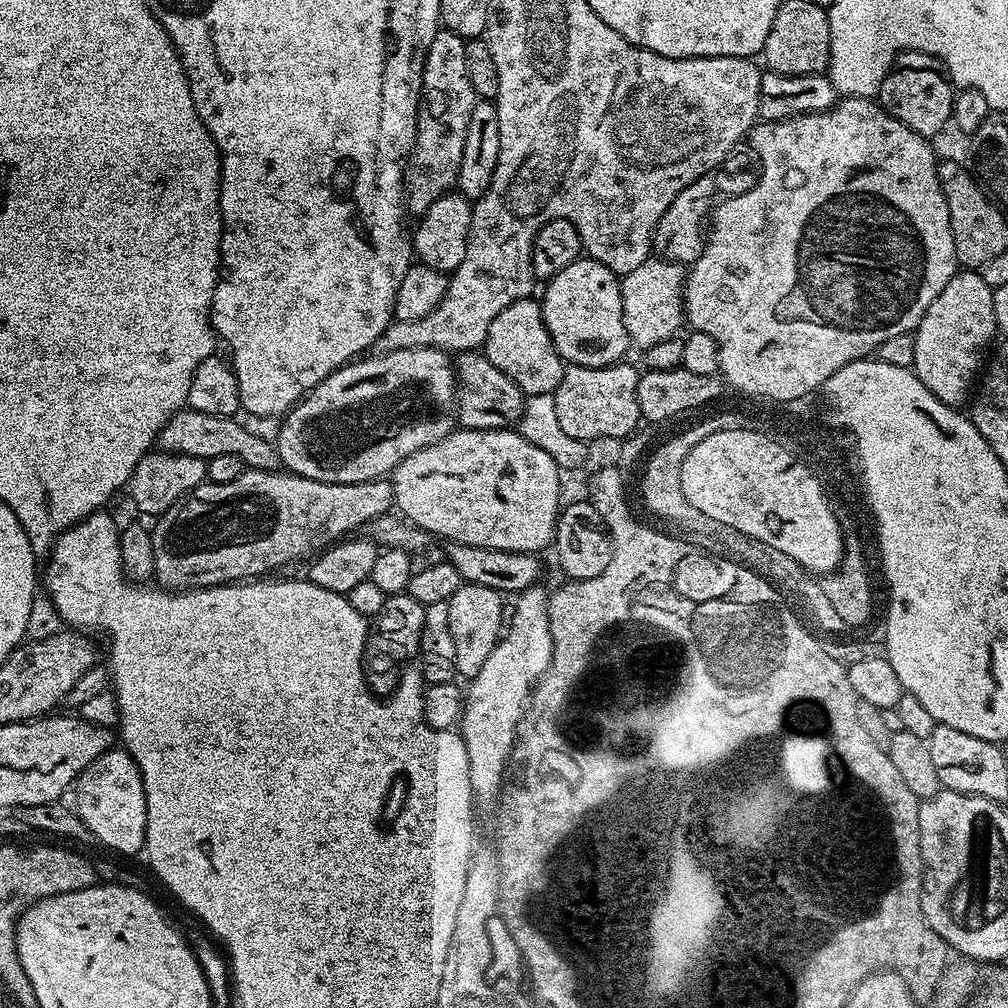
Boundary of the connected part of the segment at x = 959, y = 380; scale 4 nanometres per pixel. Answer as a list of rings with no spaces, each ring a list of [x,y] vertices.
[[[957,271],[950,282],[942,286],[934,302],[930,302],[926,314],[914,329],[916,341],[912,368],[916,377],[930,394],[934,394],[934,398],[951,408],[959,409],[969,403],[986,360],[984,351],[993,347],[992,339],[998,336],[993,291],[979,271]]]

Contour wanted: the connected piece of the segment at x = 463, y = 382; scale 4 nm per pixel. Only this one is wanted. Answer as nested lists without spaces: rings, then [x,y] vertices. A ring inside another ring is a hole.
[[[479,351],[462,352],[458,356],[458,407],[456,418],[459,427],[474,430],[511,429],[524,412],[526,397],[524,391],[494,362],[490,362]]]

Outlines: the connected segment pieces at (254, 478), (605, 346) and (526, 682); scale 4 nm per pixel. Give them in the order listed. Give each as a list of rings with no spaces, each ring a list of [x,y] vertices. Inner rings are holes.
[[[257,468],[245,470],[234,482],[225,484],[202,483],[189,495],[183,498],[174,506],[170,506],[155,521],[156,525],[151,525],[152,549],[154,550],[154,570],[156,571],[154,580],[159,587],[165,590],[187,590],[190,588],[212,588],[215,584],[231,584],[233,582],[244,582],[249,578],[260,578],[271,568],[276,568],[279,564],[288,564],[291,560],[296,560],[299,556],[304,556],[307,552],[315,553],[317,549],[323,550],[337,540],[347,537],[355,528],[363,529],[380,516],[387,516],[393,511],[394,501],[392,498],[391,479],[381,478],[378,480],[367,480],[357,484],[331,484],[330,482],[318,482],[305,476],[297,476],[295,472],[287,470],[277,470],[275,472],[263,472]]]
[[[581,258],[547,281],[542,295],[544,321],[561,360],[568,364],[605,368],[621,363],[630,349],[622,322],[621,277],[602,262]]]
[[[540,586],[527,588],[515,597],[513,621],[507,626],[501,635],[499,642],[490,650],[490,658],[486,658],[482,670],[471,677],[469,688],[466,688],[464,707],[458,725],[458,731],[464,737],[466,754],[470,758],[470,782],[472,783],[472,795],[477,801],[488,804],[497,799],[500,789],[506,779],[506,769],[510,764],[512,749],[516,743],[516,734],[520,721],[528,707],[529,699],[542,677],[547,673],[552,661],[552,635],[550,634],[550,622],[548,621],[549,593],[543,592]]]

